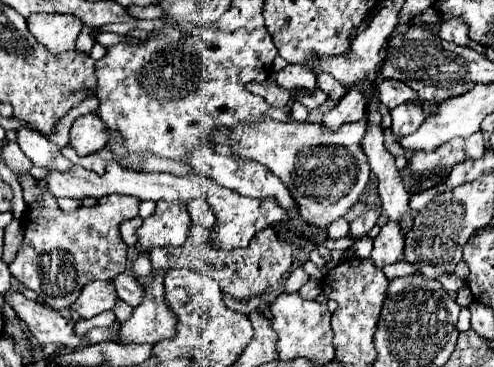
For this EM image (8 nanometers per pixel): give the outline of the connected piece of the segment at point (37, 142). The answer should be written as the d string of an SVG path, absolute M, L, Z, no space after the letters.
M20 129L16 133L16 143L20 145L22 153L36 165L36 167L46 167L46 169L58 169L66 171L72 167L72 163L60 153L60 147L50 143L44 135L32 129Z

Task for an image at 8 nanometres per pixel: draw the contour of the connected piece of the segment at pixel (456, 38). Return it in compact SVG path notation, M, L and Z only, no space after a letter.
M452 19L452 21L442 23L440 37L444 41L452 41L452 43L458 43L458 45L468 45L470 43L468 27L466 27L466 23L462 19Z

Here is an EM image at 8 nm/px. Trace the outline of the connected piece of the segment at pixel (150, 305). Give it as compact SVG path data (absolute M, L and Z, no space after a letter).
M158 271L154 275L152 287L144 287L144 303L136 305L132 311L132 317L126 323L122 323L120 327L122 345L132 345L132 343L154 345L174 335L176 317L162 303L164 301L164 287L162 287L164 275L166 271Z

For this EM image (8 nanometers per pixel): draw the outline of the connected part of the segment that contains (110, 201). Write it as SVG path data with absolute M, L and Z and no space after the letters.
M46 191L40 203L28 207L24 241L10 265L10 273L24 287L36 291L48 307L62 311L78 299L84 285L92 279L114 279L126 271L128 245L120 237L120 223L138 215L140 199L106 195L94 207L78 207L74 211L62 211L52 203L56 203L56 197Z

